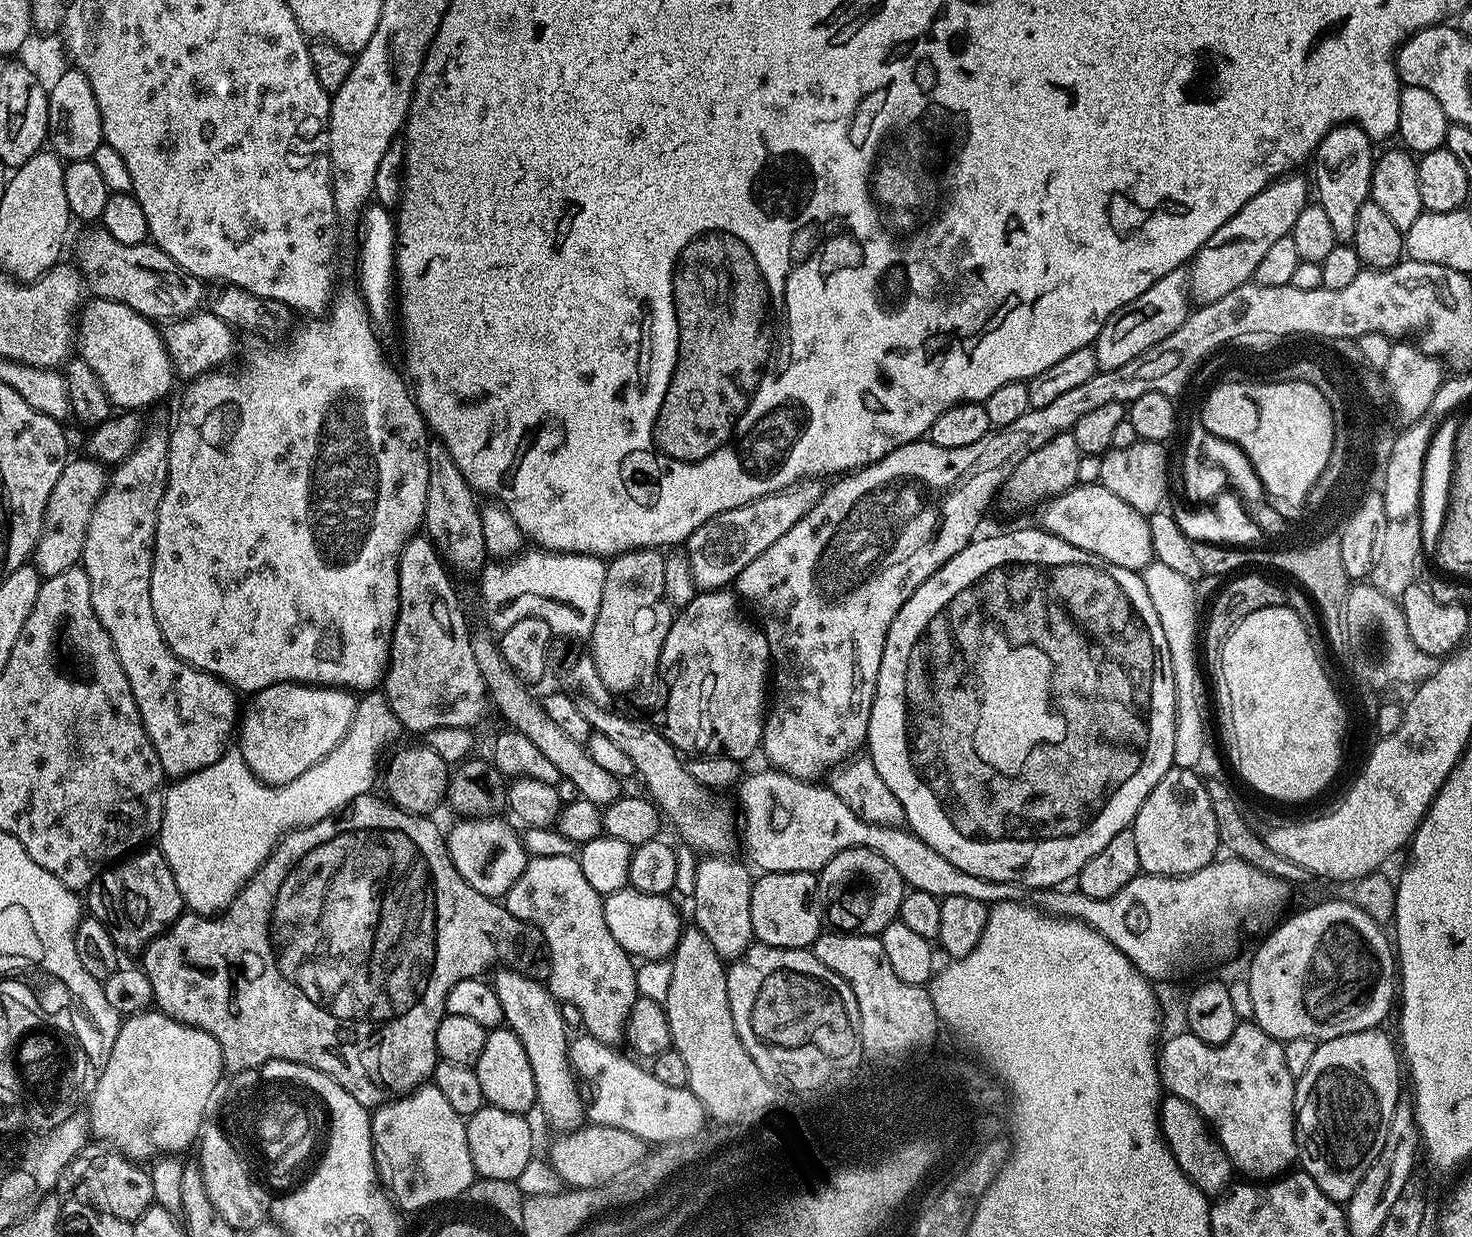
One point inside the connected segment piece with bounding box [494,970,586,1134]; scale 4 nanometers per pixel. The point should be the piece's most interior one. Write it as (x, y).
(534, 1017)

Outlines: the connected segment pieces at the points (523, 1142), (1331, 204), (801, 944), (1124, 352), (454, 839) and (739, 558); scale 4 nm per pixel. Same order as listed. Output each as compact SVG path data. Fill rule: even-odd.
M486 1106L478 1114L467 1117L464 1130L468 1143L472 1170L486 1180L519 1181L519 1176L532 1160L532 1128L520 1114L504 1112L501 1108Z
M1337 125L1328 132L1326 138L1323 139L1314 153L1314 165L1316 164L1316 184L1314 180L1314 188L1315 191L1316 188L1318 190L1316 200L1329 215L1337 243L1351 243L1357 225L1358 212L1369 199L1374 163L1372 148L1374 148L1372 141L1360 127L1356 125Z
M766 872L753 883L750 894L752 935L771 948L811 949L822 931L822 901L814 872Z
M1177 270L1166 274L1146 294L1138 294L1134 302L1119 308L1111 318L1104 323L1102 330L1096 336L1094 347L1096 350L1096 367L1099 371L1109 372L1118 370L1118 366L1126 366L1134 358L1138 358L1148 348L1153 348L1162 342L1190 315L1190 302L1186 297L1186 276Z
M481 818L479 820L461 819L446 836L448 853L462 878L478 894L489 898L507 896L510 886L522 878L522 870L526 870L530 859L525 852L521 839L516 836L508 824L503 824L500 818Z
M808 482L803 486L793 486L783 492L772 492L769 496L758 498L753 504L738 506L734 510L726 510L714 518L710 518L702 526L698 526L698 530L694 530L694 534L689 536L686 541L688 566L692 572L692 582L697 589L727 589L735 581L736 576L742 574L742 570L746 570L746 566L750 566L750 562L754 562L754 558L758 558L758 554L762 554L762 550L772 546L786 530L790 530L794 521L804 516L813 504L820 499L822 488L821 485L816 484L819 483Z

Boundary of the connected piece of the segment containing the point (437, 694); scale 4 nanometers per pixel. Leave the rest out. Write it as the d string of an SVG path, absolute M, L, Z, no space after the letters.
M417 534L408 540L398 566L400 609L392 631L392 656L382 691L401 729L409 728L419 734L440 727L469 729L479 718L486 697L468 624L447 575L440 553L427 535Z

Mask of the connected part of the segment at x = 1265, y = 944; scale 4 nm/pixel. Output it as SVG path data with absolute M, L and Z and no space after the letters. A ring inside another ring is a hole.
M1351 899L1328 900L1325 904L1316 904L1313 908L1304 908L1301 912L1296 912L1292 917L1281 919L1284 928L1277 928L1273 932L1267 933L1260 944L1260 949L1252 956L1252 965L1248 968L1246 979L1250 990L1250 1002L1254 1002L1252 1015L1255 1023L1260 1025L1260 1029L1266 1034L1270 1034L1281 1042L1290 1038L1310 1038L1317 1042L1329 1040L1330 1038L1342 1038L1342 1034L1358 1034L1358 1030L1370 1030L1379 1028L1385 1022L1388 1011L1393 1011L1394 997L1398 992L1398 960L1394 955L1394 944L1384 933L1385 929L1371 920L1370 917L1359 908Z

